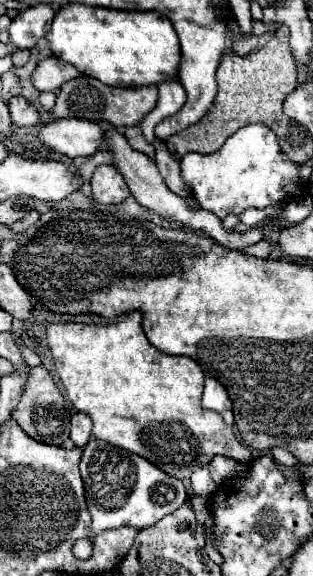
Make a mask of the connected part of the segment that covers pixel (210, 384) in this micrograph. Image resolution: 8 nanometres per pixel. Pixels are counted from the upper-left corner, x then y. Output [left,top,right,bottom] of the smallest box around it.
[202,378,234,424]

